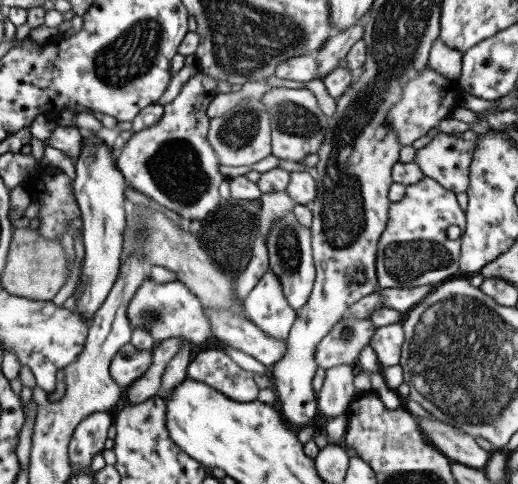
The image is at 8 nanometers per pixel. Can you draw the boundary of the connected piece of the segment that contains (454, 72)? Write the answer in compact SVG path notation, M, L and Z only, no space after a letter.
M437 37L429 49L428 68L448 80L458 81L461 71L461 55L462 52L446 47Z

